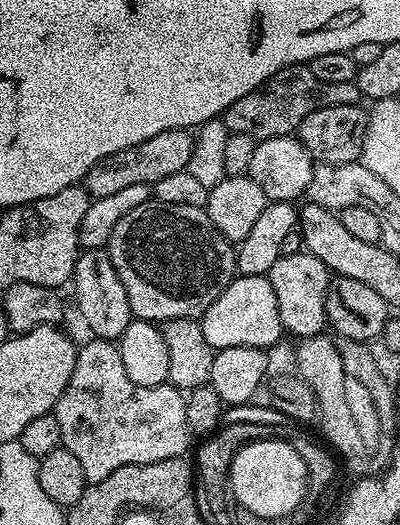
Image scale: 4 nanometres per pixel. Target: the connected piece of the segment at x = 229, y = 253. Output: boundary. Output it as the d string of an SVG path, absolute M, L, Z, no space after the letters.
M150 199L145 205L134 207L114 223L114 231L108 236L107 251L122 287L130 299L133 318L153 323L163 323L183 317L203 317L204 312L218 299L221 289L232 282L236 272L236 249L233 242L220 236L216 224L208 218L199 205L162 203Z

